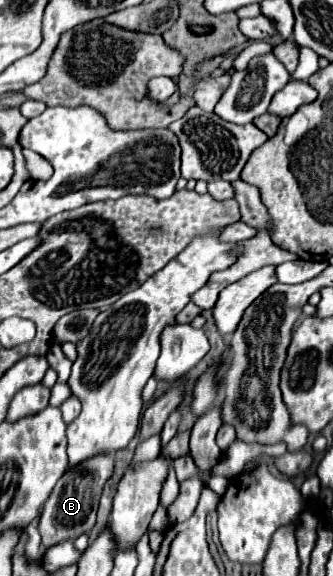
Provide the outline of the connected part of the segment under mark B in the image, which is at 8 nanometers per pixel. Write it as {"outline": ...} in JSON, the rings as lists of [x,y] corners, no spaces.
{"outline":[[[92,457],[90,461],[84,461],[82,465],[76,465],[74,469],[68,469],[60,481],[56,483],[56,487],[52,489],[50,497],[44,503],[42,515],[40,515],[40,523],[38,523],[38,531],[42,535],[42,549],[50,549],[62,541],[68,539],[76,539],[82,533],[88,533],[94,523],[96,523],[96,509],[98,509],[98,501],[102,495],[102,487],[104,483],[112,477],[112,463],[114,457]]]}

